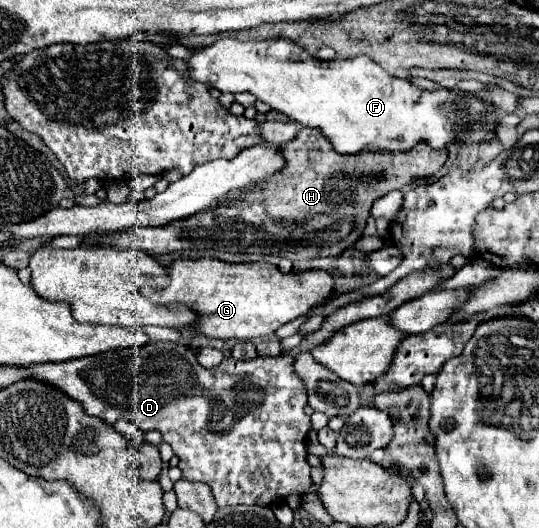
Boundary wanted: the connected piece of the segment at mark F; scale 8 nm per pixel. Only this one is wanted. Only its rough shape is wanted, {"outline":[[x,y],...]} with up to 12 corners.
{"outline":[[221,38],[187,74],[341,154],[485,142],[495,112],[367,56]]}

